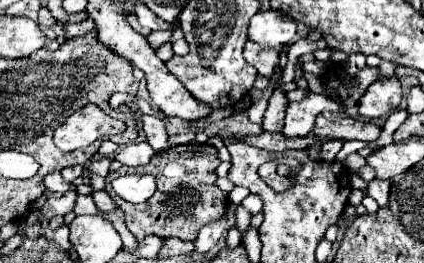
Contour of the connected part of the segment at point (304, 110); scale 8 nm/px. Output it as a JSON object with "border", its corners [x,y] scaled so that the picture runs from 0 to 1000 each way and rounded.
{"border":[[[743,361],[729,376],[715,376],[710,392],[682,392],[677,437],[672,437],[672,521],[724,521],[738,483],[743,452],[762,414],[781,414],[790,392],[771,392],[767,369]]]}

